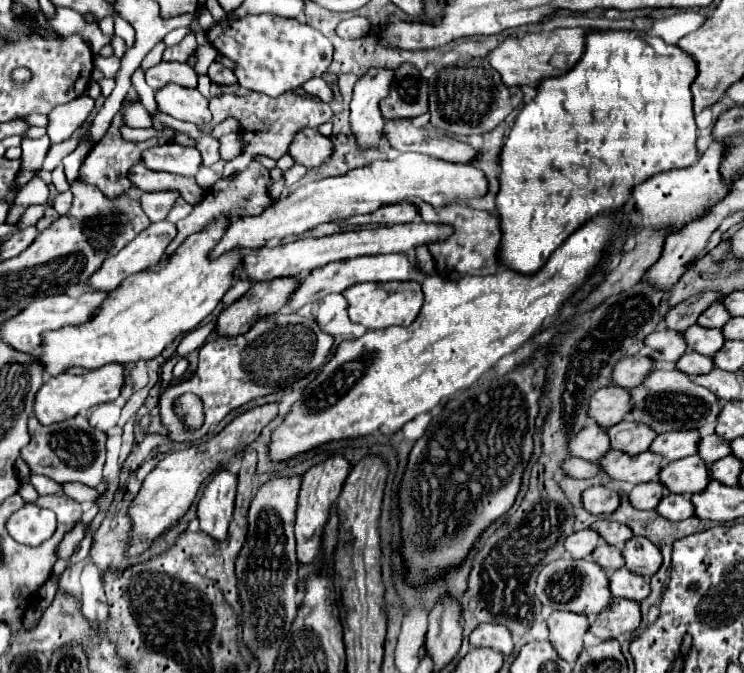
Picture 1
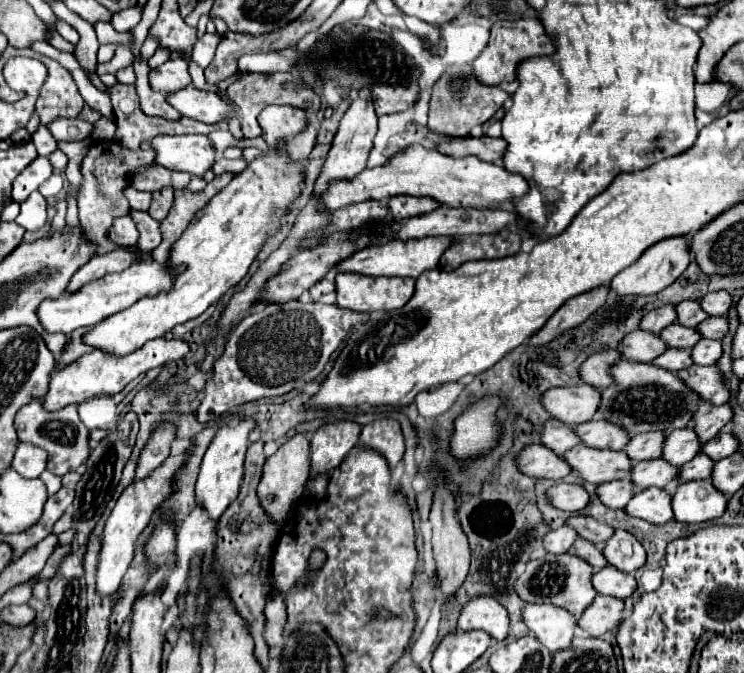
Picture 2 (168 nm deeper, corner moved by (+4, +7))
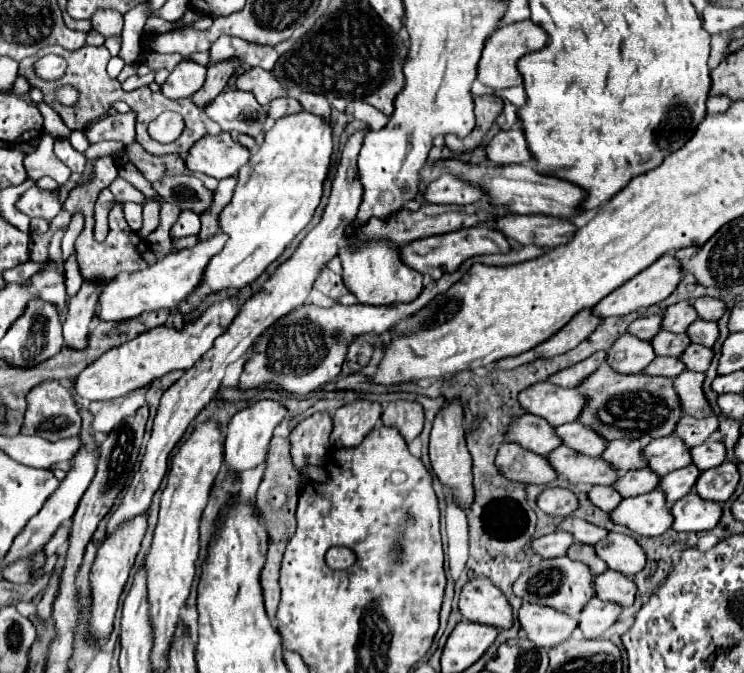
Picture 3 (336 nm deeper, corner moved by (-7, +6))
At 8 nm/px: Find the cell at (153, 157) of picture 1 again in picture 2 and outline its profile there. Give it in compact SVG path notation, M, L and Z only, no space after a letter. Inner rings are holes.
M158 135L152 139L156 163L174 171L202 177L216 159L216 149L206 135Z

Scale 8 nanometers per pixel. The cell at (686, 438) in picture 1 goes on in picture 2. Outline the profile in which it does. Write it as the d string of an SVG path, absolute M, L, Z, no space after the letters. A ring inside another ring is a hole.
M652 431L652 433L630 437L630 441L626 443L626 447L622 451L634 463L646 461L646 459L656 459L656 457L660 457L660 443L664 443L662 431L656 431L656 433Z

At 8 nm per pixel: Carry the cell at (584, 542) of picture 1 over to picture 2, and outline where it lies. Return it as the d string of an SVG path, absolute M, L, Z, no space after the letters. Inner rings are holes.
M560 527L556 531L550 531L548 535L544 535L544 549L548 553L566 553L572 543L576 541L576 531L572 531L572 527Z

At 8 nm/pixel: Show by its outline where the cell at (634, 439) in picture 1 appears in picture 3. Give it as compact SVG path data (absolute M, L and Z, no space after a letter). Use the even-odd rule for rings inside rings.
M569 422L569 424L561 424L555 428L555 432L561 436L563 444L587 454L587 456L599 456L599 452L603 452L603 448L607 448L605 440L599 440L599 436L595 436L595 432L591 432L591 428L583 428L583 424L577 422Z

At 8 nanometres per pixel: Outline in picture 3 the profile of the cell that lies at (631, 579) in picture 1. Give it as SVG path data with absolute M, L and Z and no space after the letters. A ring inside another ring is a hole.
M607 570L595 578L595 592L601 600L611 600L621 606L631 606L637 594L637 586L629 576L615 570Z

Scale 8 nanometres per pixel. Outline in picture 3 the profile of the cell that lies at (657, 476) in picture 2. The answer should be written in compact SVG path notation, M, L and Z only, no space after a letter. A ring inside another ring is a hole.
M639 468L639 470L631 470L625 472L619 480L617 480L617 490L621 496L639 496L639 494L647 494L655 488L659 488L659 476L655 476L655 472L651 472L651 468Z

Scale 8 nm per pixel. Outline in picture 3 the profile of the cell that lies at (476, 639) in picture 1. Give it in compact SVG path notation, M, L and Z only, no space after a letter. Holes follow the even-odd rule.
M487 578L467 582L459 596L459 610L465 620L507 630L513 626L513 608L503 592Z

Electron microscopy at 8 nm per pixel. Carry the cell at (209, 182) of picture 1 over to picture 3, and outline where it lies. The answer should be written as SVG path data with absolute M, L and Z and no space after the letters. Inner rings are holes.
M181 212L179 220L173 226L175 236L199 234L199 230L201 230L201 222L199 222L199 216L195 216L195 212Z

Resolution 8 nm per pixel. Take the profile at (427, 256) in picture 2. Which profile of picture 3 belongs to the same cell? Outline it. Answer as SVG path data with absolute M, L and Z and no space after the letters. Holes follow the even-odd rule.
M475 226L475 228L463 228L463 230L455 230L455 232L447 232L447 234L437 234L437 236L415 240L411 244L401 246L399 248L399 256L401 256L403 264L407 264L409 268L415 268L417 272L427 274L433 280L439 280L443 274L453 272L455 268L461 266L463 260L467 260L471 256L507 252L507 248L509 248L509 242L507 242L507 238L501 232L491 230L487 226Z

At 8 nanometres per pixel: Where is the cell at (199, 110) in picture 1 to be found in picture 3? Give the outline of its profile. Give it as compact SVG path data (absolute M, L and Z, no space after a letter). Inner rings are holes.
M229 90L221 92L215 100L211 100L203 112L215 120L223 130L239 130L249 136L257 136L263 130L263 124L267 122L267 112L255 100L251 92L243 90Z

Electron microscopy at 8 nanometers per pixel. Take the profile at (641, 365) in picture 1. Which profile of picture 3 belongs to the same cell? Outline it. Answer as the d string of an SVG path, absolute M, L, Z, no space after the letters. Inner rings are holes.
M603 350L595 352L593 356L589 356L587 360L567 368L567 370L561 370L553 376L549 376L549 382L557 384L557 386L563 386L563 388L579 388L579 384L583 384L583 380L587 376L591 376L591 372L595 372L603 362L605 362L605 354Z

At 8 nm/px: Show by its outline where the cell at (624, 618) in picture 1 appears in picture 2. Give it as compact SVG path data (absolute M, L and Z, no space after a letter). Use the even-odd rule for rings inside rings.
M596 595L592 605L578 617L578 627L592 637L602 637L618 627L622 609L624 609L622 599Z

